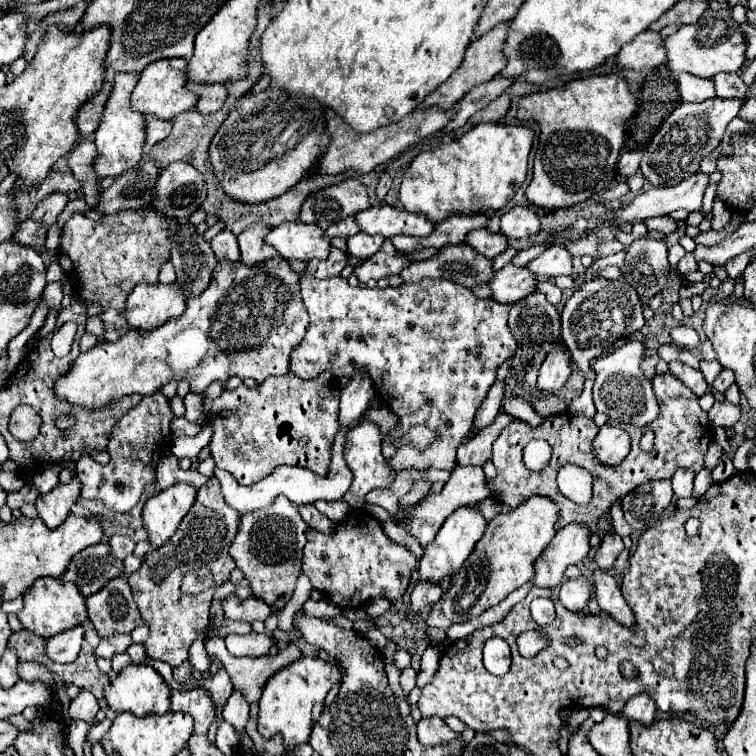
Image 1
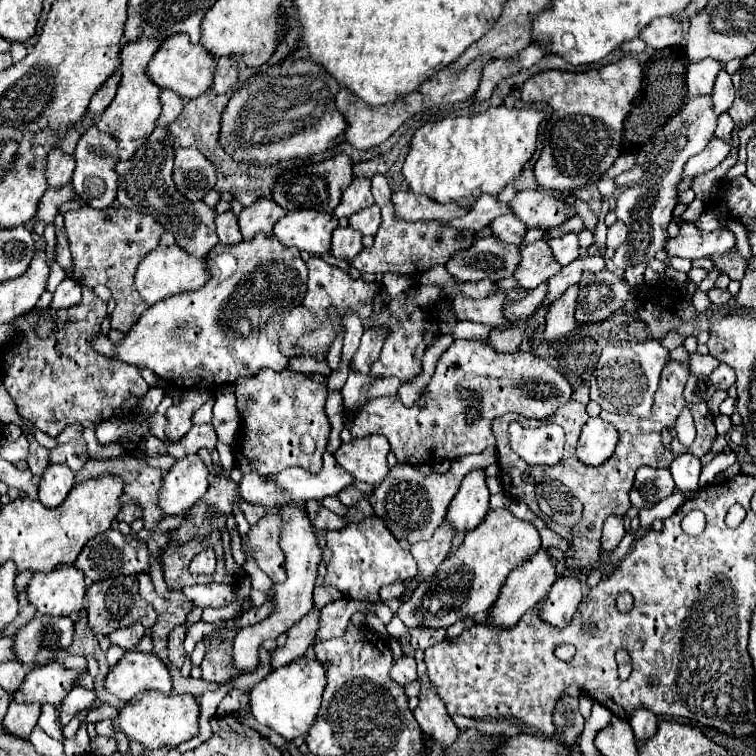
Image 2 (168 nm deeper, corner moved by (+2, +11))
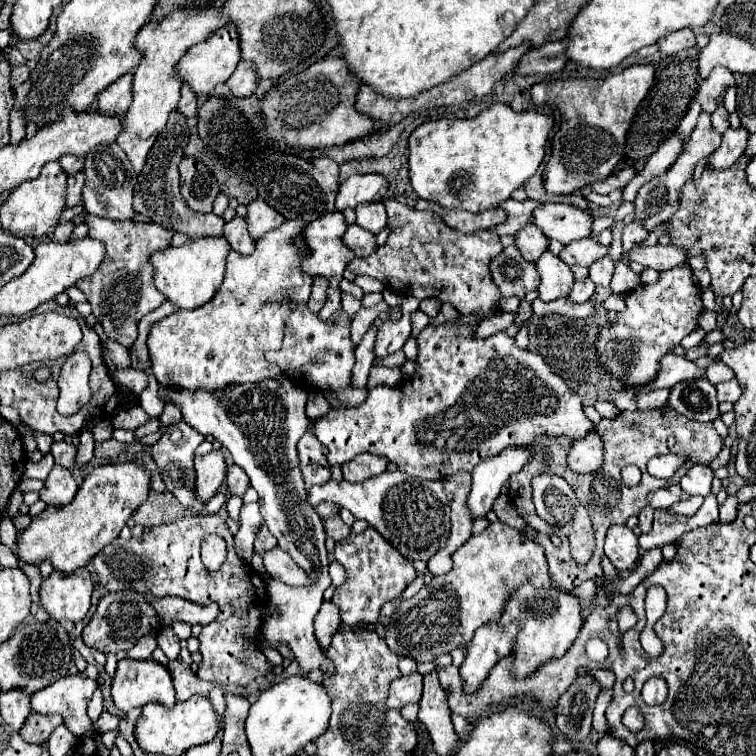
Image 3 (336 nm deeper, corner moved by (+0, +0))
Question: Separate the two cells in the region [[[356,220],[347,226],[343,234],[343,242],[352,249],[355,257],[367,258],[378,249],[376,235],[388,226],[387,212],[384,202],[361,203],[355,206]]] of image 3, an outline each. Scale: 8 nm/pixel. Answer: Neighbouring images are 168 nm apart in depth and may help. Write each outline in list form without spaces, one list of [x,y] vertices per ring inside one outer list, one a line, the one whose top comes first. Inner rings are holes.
[[[384,202],[361,203],[355,206],[355,224],[363,227],[364,230],[371,231],[375,236],[388,226],[387,212]]]
[[[355,223],[347,226],[343,234],[343,242],[354,251],[355,257],[367,258],[378,249],[376,236]]]

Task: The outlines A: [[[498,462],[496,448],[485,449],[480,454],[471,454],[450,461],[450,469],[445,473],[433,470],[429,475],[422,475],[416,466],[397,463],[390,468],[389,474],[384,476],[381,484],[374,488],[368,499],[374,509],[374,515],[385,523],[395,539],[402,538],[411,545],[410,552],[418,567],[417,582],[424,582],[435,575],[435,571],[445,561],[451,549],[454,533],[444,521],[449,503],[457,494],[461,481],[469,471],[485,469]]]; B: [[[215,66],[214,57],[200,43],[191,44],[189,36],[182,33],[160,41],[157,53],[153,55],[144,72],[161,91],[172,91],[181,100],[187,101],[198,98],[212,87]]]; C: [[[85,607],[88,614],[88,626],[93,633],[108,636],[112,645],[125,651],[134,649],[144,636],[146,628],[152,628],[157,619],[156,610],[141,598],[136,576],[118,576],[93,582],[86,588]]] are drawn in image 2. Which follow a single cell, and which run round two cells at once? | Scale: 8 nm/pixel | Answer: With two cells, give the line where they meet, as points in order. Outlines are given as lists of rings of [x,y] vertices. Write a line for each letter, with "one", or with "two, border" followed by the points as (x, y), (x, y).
A: two, border (443, 520), (428, 539), (416, 541), (411, 545)
B: one
C: two, border (145, 628), (139, 622), (135, 622), (125, 627), (119, 627), (107, 635)

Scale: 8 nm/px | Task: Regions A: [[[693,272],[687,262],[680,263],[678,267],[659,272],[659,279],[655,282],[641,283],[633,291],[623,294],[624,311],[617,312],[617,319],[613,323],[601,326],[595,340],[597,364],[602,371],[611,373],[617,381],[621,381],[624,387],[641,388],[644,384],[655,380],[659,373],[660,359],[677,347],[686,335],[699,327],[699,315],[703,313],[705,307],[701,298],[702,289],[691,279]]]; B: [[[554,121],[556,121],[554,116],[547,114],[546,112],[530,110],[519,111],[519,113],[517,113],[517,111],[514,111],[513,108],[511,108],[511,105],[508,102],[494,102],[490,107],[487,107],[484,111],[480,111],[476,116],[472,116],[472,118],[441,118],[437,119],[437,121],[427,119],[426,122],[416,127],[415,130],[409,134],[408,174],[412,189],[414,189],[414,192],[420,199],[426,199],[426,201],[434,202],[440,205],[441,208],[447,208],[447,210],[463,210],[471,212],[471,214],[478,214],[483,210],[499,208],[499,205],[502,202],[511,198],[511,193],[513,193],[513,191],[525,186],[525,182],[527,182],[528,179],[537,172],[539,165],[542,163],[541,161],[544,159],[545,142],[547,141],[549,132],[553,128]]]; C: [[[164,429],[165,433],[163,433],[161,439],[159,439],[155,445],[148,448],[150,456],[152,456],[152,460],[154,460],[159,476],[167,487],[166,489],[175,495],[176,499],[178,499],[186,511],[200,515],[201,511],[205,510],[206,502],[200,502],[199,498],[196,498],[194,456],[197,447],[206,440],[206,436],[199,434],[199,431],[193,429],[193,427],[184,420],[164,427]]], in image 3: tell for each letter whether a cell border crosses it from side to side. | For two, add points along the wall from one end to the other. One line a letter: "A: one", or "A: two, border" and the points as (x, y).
A: one
B: one
C: one

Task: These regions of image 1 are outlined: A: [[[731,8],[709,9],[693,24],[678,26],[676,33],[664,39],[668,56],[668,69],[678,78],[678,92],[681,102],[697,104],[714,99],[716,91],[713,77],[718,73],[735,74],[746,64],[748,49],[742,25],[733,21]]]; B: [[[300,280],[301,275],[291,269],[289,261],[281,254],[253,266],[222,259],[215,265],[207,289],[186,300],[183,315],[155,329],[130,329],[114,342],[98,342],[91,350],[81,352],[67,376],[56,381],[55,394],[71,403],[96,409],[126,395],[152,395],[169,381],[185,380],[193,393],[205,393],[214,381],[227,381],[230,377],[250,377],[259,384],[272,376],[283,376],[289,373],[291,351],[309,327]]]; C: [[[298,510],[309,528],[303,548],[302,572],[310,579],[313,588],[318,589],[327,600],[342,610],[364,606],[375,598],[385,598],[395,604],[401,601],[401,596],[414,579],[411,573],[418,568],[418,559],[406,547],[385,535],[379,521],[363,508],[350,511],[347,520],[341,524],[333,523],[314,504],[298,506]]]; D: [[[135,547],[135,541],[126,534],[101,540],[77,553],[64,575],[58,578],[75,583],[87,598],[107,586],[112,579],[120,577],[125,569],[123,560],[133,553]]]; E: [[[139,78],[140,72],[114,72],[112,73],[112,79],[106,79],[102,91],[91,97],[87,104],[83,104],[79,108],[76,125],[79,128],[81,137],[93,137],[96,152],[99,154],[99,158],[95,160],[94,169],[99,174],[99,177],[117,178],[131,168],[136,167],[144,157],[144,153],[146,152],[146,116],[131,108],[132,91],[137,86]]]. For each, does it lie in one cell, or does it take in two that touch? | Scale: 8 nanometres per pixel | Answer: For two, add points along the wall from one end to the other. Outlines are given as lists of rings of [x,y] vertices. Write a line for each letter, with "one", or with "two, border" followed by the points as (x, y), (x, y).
A: two, border (676, 76), (684, 71), (697, 76), (711, 78)
B: one
C: two, border (336, 524), (329, 533), (309, 529)
D: two, border (107, 539), (110, 552), (122, 560)
E: two, border (112, 78), (111, 90), (99, 124), (92, 135)

